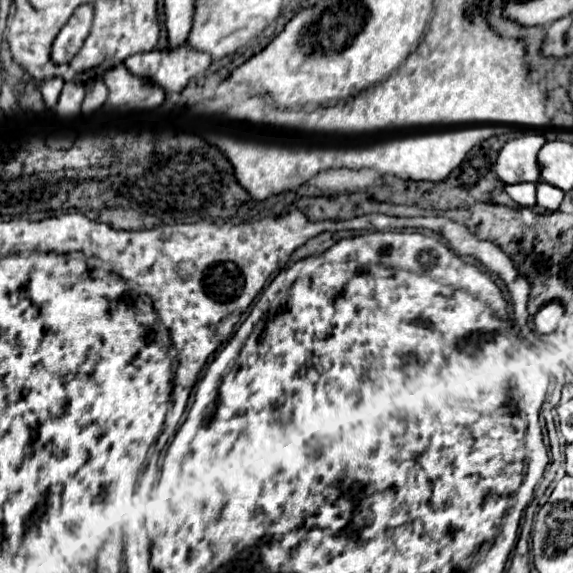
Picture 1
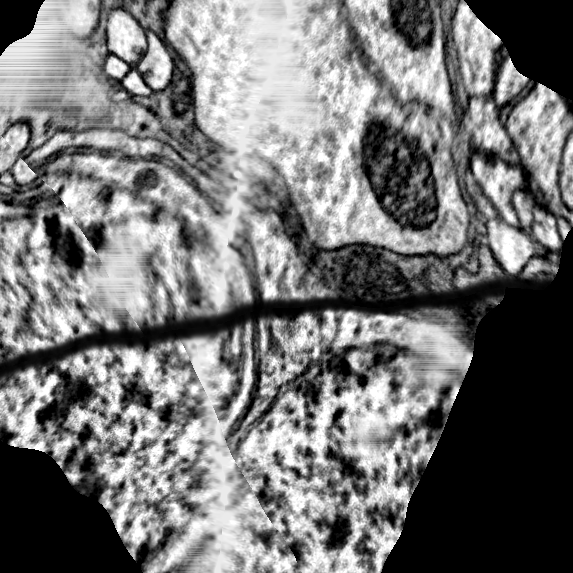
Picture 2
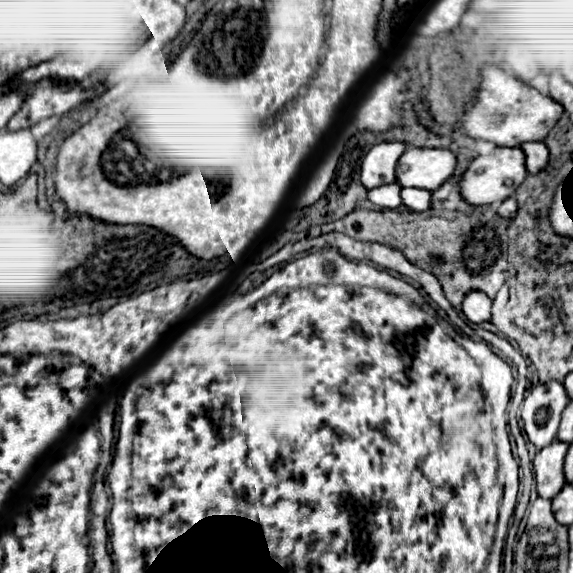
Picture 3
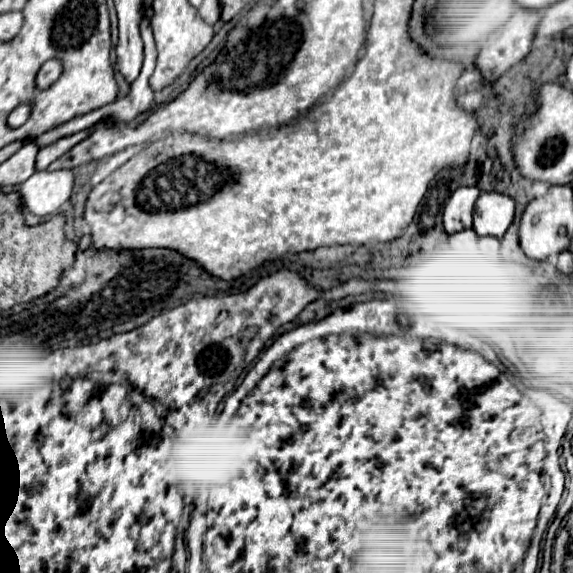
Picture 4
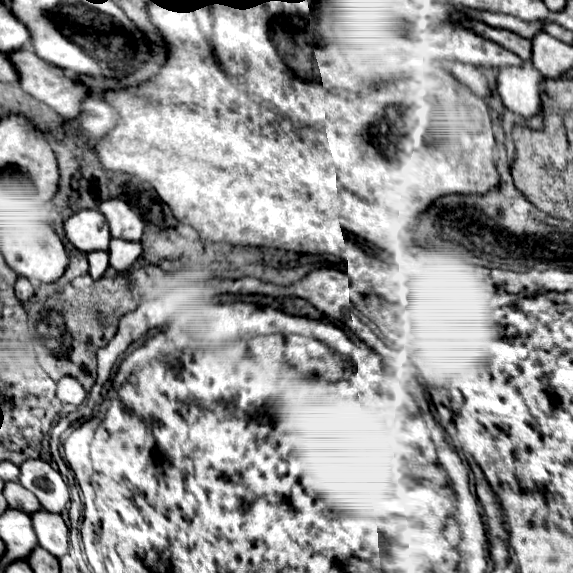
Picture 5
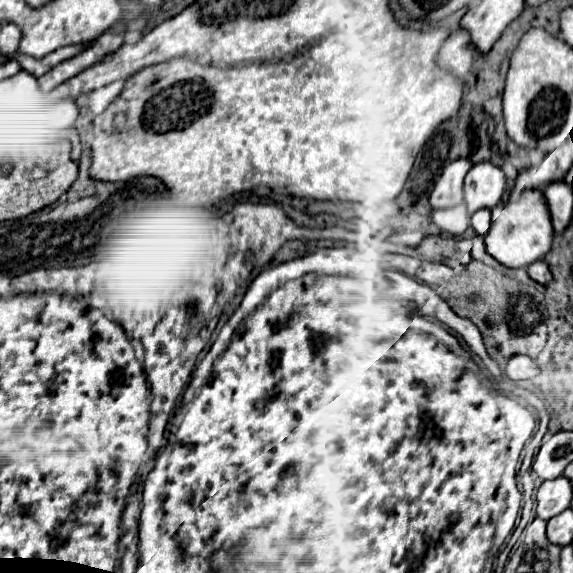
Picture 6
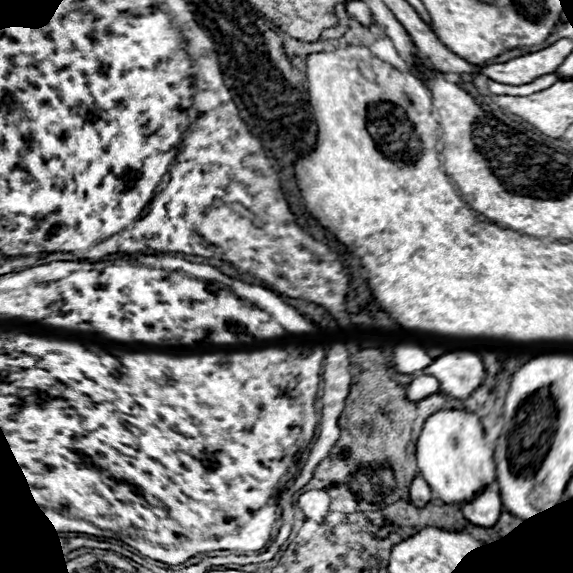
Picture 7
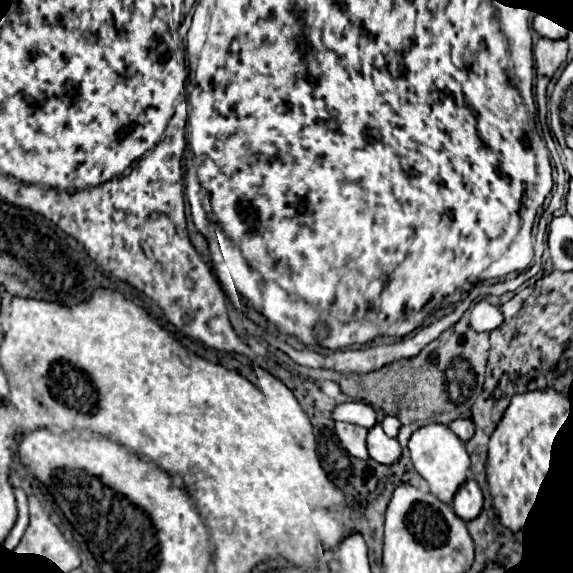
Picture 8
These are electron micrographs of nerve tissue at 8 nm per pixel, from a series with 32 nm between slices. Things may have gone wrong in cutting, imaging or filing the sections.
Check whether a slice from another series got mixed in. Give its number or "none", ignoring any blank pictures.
none

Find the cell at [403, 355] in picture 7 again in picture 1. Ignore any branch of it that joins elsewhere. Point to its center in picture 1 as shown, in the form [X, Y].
[524, 195]

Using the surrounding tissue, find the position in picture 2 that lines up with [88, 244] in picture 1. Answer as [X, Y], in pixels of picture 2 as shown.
[403, 338]

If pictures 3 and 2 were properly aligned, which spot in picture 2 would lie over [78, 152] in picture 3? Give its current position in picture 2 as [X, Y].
[452, 212]

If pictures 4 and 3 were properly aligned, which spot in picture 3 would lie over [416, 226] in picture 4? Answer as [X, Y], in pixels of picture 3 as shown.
[335, 183]

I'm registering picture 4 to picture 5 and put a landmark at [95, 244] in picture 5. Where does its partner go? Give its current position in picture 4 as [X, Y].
[486, 230]

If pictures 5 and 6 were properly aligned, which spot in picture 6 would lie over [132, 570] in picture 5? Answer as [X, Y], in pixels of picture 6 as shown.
[462, 533]

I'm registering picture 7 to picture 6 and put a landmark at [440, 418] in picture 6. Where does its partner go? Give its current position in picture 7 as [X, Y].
[225, 462]

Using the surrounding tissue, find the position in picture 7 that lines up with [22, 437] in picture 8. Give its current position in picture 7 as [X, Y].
[440, 84]

